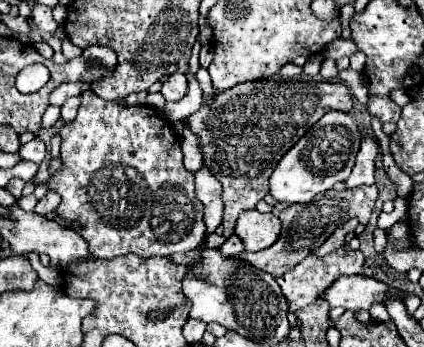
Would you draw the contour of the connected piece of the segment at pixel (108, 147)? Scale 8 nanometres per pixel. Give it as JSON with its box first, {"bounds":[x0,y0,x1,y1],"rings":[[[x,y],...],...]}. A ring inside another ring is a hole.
{"bounds":[42,91,205,259],"rings":[[[85,91],[81,95],[81,107],[77,111],[77,117],[63,125],[59,135],[61,135],[61,167],[55,171],[55,175],[48,181],[42,184],[46,184],[53,191],[57,191],[61,195],[61,203],[59,207],[55,209],[57,217],[65,221],[65,225],[77,229],[77,233],[81,237],[85,237],[85,241],[89,243],[89,249],[99,257],[99,259],[113,259],[113,257],[119,257],[119,255],[129,255],[129,253],[135,253],[135,255],[141,255],[141,257],[155,257],[155,255],[171,255],[171,253],[185,253],[189,249],[197,249],[201,245],[201,241],[205,239],[205,223],[203,223],[203,207],[201,207],[201,201],[195,197],[195,185],[193,185],[193,173],[187,171],[183,167],[183,155],[181,155],[181,147],[179,147],[179,141],[177,141],[177,135],[171,131],[169,137],[163,133],[163,125],[165,121],[157,115],[155,109],[147,107],[147,105],[125,105],[123,99],[117,99],[117,101],[105,101],[101,99],[99,95],[95,95],[93,91]]]}

